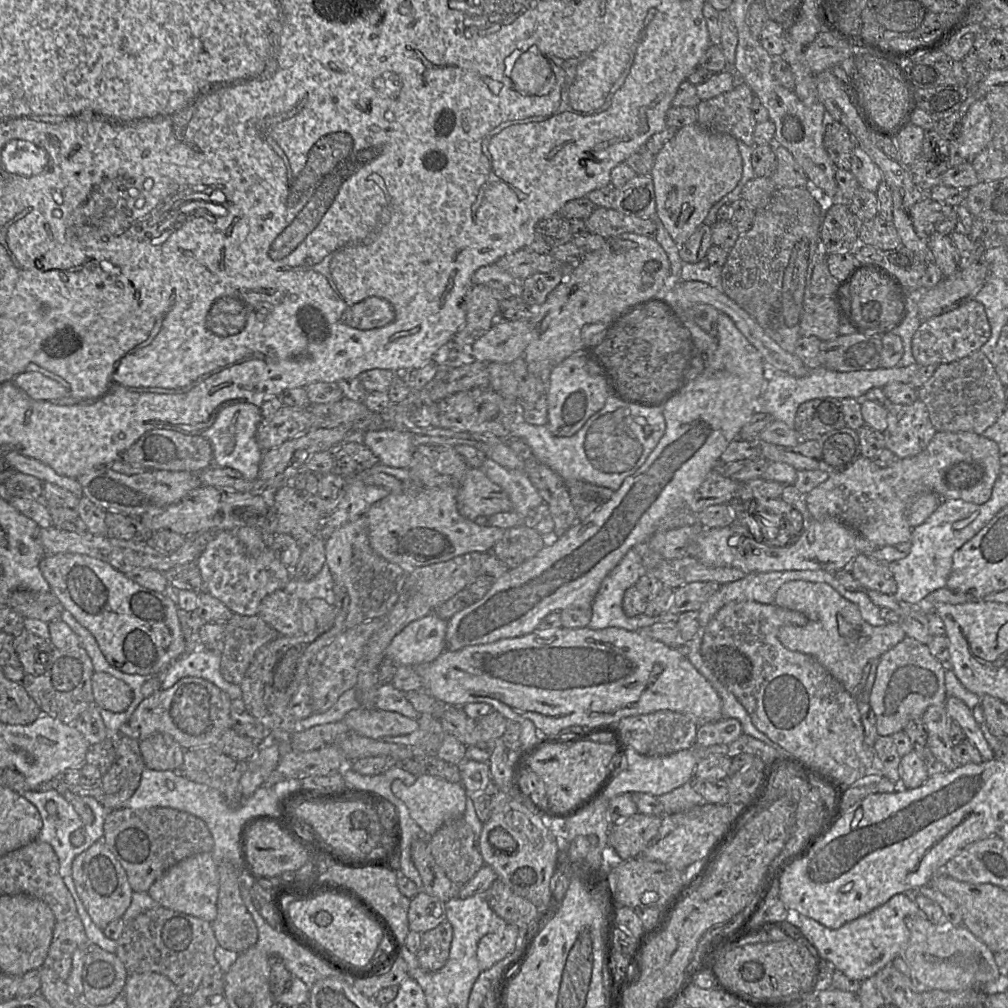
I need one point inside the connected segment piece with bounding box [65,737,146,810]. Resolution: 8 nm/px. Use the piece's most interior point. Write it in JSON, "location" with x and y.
{"location":[119,783]}

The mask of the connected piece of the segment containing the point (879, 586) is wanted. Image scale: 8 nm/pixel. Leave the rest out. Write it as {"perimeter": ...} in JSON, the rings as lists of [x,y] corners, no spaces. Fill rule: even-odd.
{"perimeter":[[[869,554],[858,555],[848,566],[848,570],[860,583],[863,590],[875,590],[894,595],[897,584],[888,564],[872,558]]]}

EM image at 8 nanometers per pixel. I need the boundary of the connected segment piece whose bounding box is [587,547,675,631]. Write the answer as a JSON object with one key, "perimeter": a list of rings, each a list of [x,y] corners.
{"perimeter":[[[642,547],[631,548],[619,564],[604,578],[592,603],[592,617],[588,624],[589,629],[601,630],[605,628],[620,628],[627,631],[639,631],[655,623],[669,622],[674,619],[675,614],[662,613],[657,616],[647,616],[644,613],[634,617],[628,617],[622,608],[622,601],[627,589],[634,586],[645,574],[642,563]]]}

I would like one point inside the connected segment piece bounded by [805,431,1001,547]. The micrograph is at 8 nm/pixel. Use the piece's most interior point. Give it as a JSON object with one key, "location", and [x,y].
{"location":[873,501]}

